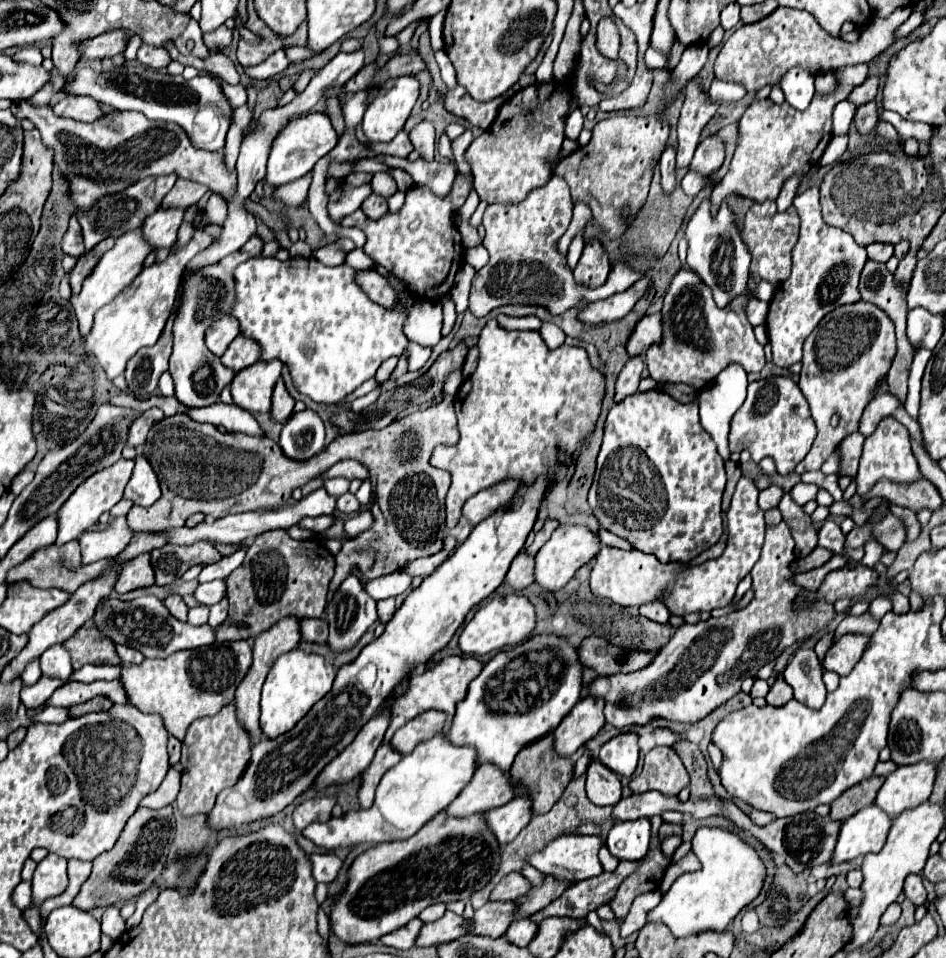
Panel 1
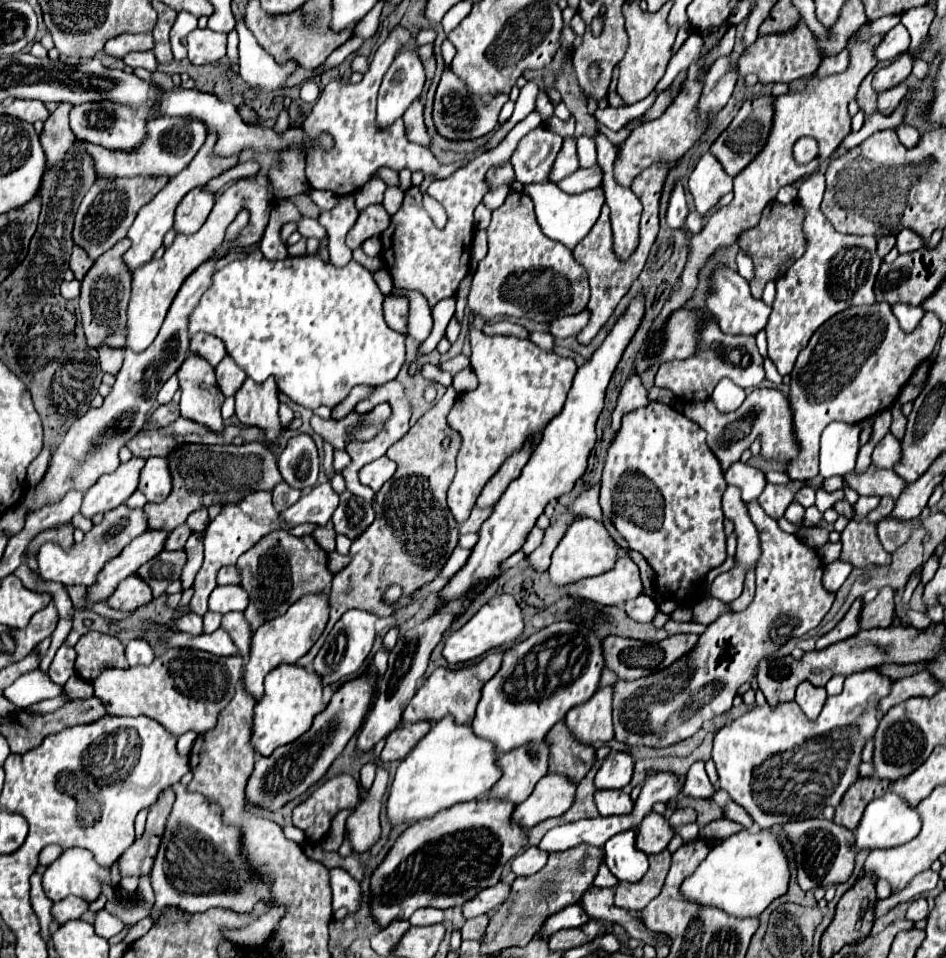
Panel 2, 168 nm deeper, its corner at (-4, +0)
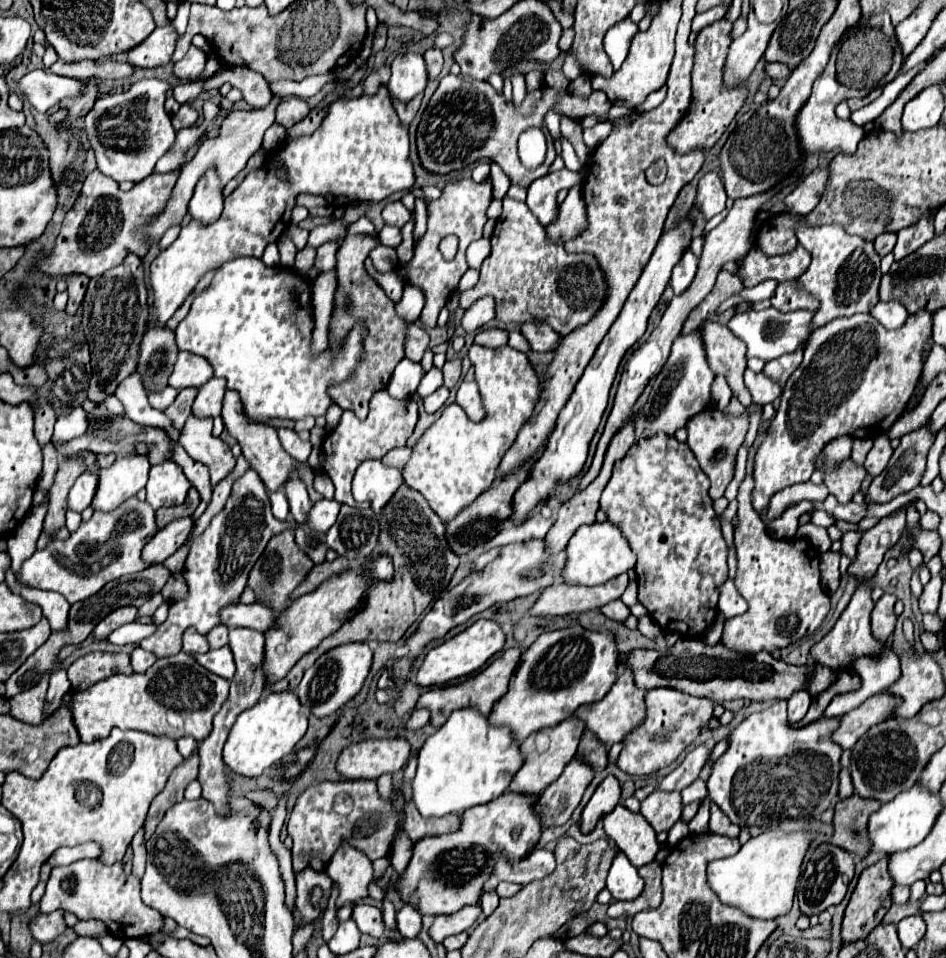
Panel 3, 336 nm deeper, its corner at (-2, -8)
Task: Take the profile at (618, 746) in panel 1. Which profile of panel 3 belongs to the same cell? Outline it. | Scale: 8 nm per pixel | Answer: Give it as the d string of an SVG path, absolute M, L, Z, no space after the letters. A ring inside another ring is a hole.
M607 776L595 790L595 794L591 796L591 800L587 802L583 814L581 814L581 830L583 832L591 832L595 828L595 822L611 812L621 800L621 784L615 776Z

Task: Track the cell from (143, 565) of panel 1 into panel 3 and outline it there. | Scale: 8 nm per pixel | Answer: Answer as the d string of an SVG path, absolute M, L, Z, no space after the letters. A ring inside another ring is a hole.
M121 606L117 610L113 610L111 614L107 614L93 630L95 634L95 640L103 640L107 638L115 628L127 624L127 622L133 622L137 618L137 608L135 606Z

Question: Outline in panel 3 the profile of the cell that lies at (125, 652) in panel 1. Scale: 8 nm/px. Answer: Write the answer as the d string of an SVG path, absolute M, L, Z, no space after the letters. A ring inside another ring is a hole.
M137 646L133 652L131 652L131 666L133 666L133 672L145 672L147 668L151 668L155 664L155 654L143 650L141 646Z

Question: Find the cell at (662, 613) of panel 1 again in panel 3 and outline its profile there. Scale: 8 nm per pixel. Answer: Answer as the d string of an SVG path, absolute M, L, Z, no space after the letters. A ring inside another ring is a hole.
M617 600L617 602L609 602L607 606L603 606L603 610L601 610L607 618L611 618L611 620L617 620L617 622L625 622L629 616L631 616L631 610L629 610L629 606L627 604L623 604L621 600Z

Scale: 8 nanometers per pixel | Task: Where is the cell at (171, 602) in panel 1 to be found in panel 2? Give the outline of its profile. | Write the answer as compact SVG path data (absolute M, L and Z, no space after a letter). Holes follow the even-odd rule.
M183 614L177 620L177 628L189 634L203 634L203 618L197 614Z

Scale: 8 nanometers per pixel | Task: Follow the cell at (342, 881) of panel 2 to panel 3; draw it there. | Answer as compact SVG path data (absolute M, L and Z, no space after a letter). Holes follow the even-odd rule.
M353 904L353 920L357 922L359 930L365 934L371 934L375 938L385 938L385 940L401 940L399 932L389 932L383 926L381 910L371 904Z

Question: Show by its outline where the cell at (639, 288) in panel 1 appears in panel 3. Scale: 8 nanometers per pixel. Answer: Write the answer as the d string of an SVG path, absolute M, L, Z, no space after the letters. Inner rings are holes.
M523 324L521 326L523 336L531 342L531 350L537 352L549 352L555 350L557 344L561 342L561 336L547 324Z

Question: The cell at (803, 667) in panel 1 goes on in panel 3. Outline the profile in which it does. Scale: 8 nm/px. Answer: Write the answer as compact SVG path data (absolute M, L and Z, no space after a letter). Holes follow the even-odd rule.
M795 692L795 694L787 700L787 704L789 704L789 722L791 722L791 724L799 724L799 722L805 718L807 710L809 710L811 696L809 696L807 692Z

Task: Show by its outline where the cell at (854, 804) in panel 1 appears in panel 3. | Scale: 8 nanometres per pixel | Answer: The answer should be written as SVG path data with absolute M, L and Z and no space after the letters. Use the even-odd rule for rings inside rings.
M859 794L839 800L835 806L835 834L831 842L851 852L857 860L863 858L871 848L871 842L867 842L867 818L879 806L879 800L861 798Z

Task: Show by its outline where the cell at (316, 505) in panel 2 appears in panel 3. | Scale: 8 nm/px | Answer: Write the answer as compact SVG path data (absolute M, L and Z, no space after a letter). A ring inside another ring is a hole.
M325 498L317 500L311 508L311 512L307 514L307 528L315 530L319 534L325 534L335 524L339 506L341 504L337 500L325 500Z

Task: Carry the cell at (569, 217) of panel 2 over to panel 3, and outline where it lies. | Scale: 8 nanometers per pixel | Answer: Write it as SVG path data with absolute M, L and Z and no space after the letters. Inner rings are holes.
M579 182L557 206L553 222L545 226L545 236L553 244L565 244L581 236L583 230L587 230L587 206L583 198L583 182Z

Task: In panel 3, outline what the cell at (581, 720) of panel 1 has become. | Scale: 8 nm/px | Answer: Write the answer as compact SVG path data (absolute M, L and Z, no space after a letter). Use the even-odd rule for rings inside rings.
M625 670L617 682L613 684L613 688L605 694L603 700L581 706L579 710L575 710L575 718L583 720L587 730L591 730L605 746L613 746L617 742L621 742L625 738L625 734L629 734L633 730L633 726L639 726L639 722L645 718L645 704L643 704L643 696L645 690L639 690L631 678L631 672Z

